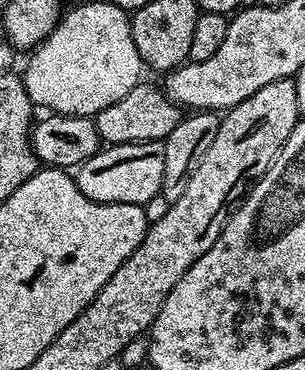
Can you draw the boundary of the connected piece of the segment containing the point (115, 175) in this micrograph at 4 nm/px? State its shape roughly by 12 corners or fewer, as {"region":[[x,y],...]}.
{"region":[[164,144],[103,147],[76,166],[87,199],[148,206]]}

